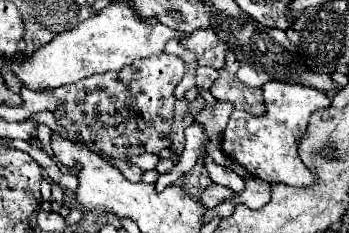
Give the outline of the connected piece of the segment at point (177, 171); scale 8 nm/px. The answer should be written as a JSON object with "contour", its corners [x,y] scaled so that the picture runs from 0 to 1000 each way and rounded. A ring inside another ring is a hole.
{"contour":[[[550,524],[533,558],[533,635],[516,670],[516,695],[493,721],[493,738],[476,738],[476,747],[458,747],[453,773],[447,773],[447,815],[470,815],[476,798],[487,790],[504,790],[567,687],[567,670],[585,670],[590,661],[590,627],[596,627],[596,592],[585,575],[585,549],[567,532],[567,524]]]}

